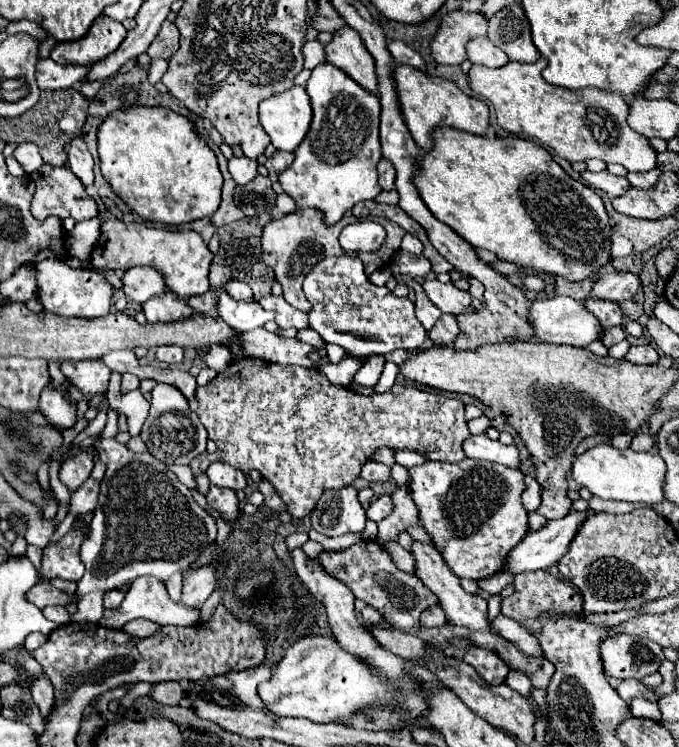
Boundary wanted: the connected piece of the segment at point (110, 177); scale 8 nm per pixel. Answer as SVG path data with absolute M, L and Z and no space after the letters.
M134 106L112 112L98 128L98 154L102 176L144 220L186 224L214 214L222 202L216 154L198 136L194 122L172 110Z

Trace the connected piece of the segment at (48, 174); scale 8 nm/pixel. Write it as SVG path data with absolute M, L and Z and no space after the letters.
M44 164L40 170L30 174L30 178L36 184L36 192L34 192L34 200L32 200L32 214L38 220L44 220L48 216L58 216L60 220L74 218L76 222L80 222L80 220L90 220L90 218L98 216L98 206L96 206L94 198L90 198L86 194L80 180L76 180L76 176L66 166L56 168L56 166Z

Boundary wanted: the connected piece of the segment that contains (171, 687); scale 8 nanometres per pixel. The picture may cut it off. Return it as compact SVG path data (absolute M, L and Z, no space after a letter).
M162 682L162 684L154 684L154 690L150 692L150 698L154 698L160 704L174 706L186 696L184 696L184 688L178 682Z

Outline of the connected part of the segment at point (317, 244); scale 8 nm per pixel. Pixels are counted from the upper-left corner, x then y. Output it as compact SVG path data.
M298 208L292 214L286 214L284 218L272 220L264 226L262 232L262 258L264 262L274 270L276 280L282 284L284 288L284 298L286 302L290 302L292 306L308 312L310 310L310 302L298 302L298 278L306 276L316 262L320 262L326 256L344 256L346 252L342 250L338 236L340 230L349 223L351 219L342 218L340 222L326 226L324 224L324 216L320 216L320 212L316 212L316 208Z

